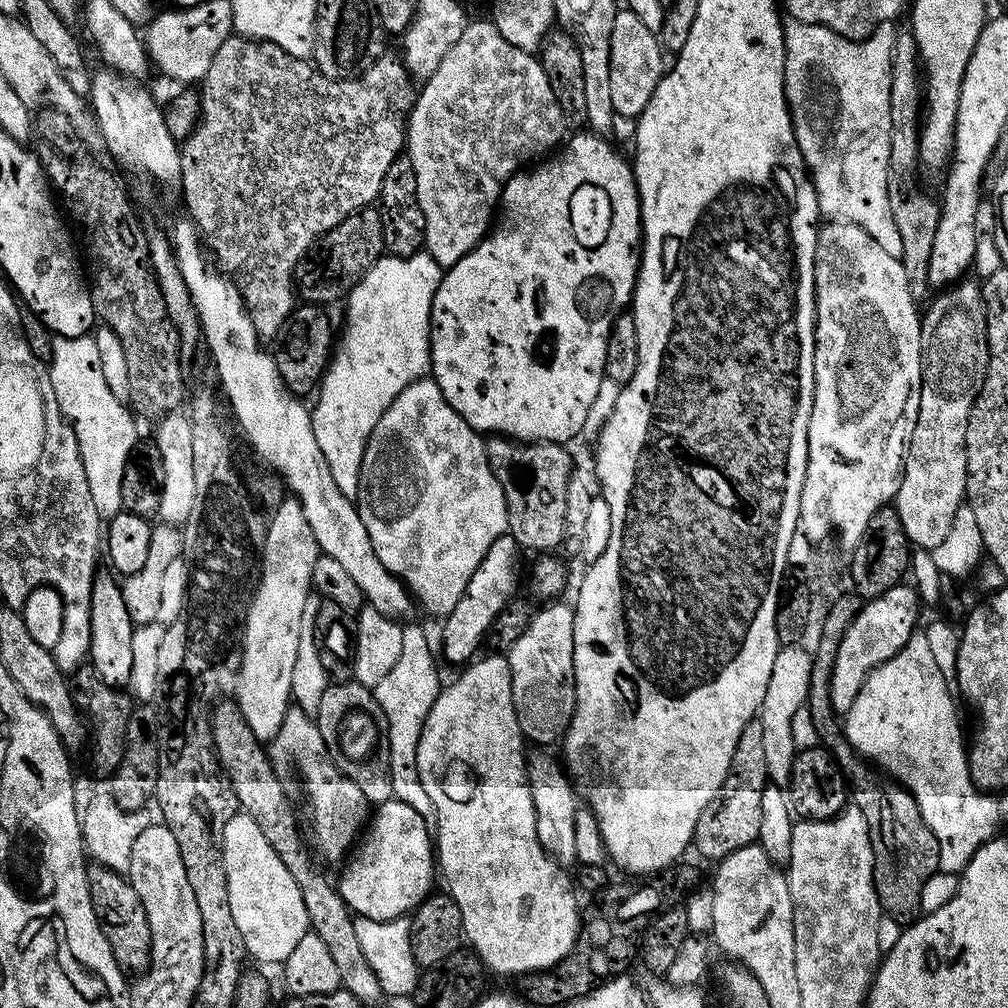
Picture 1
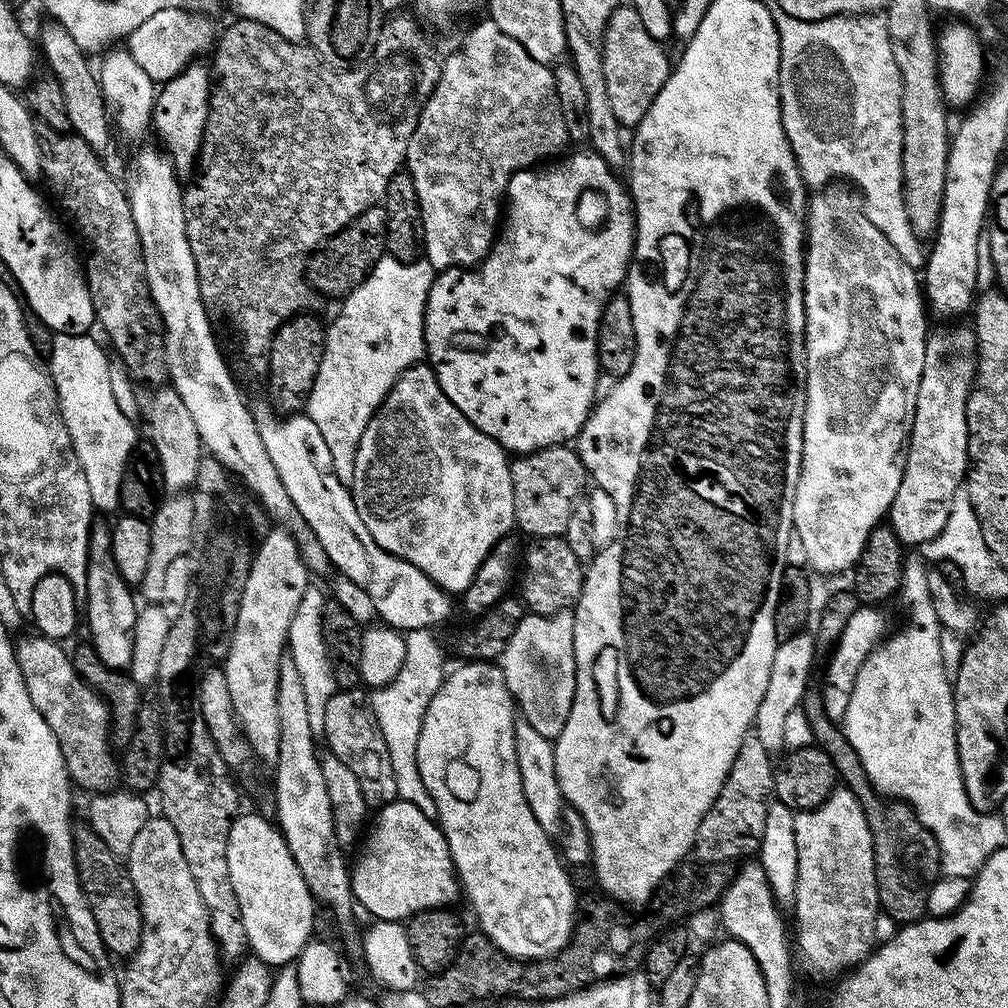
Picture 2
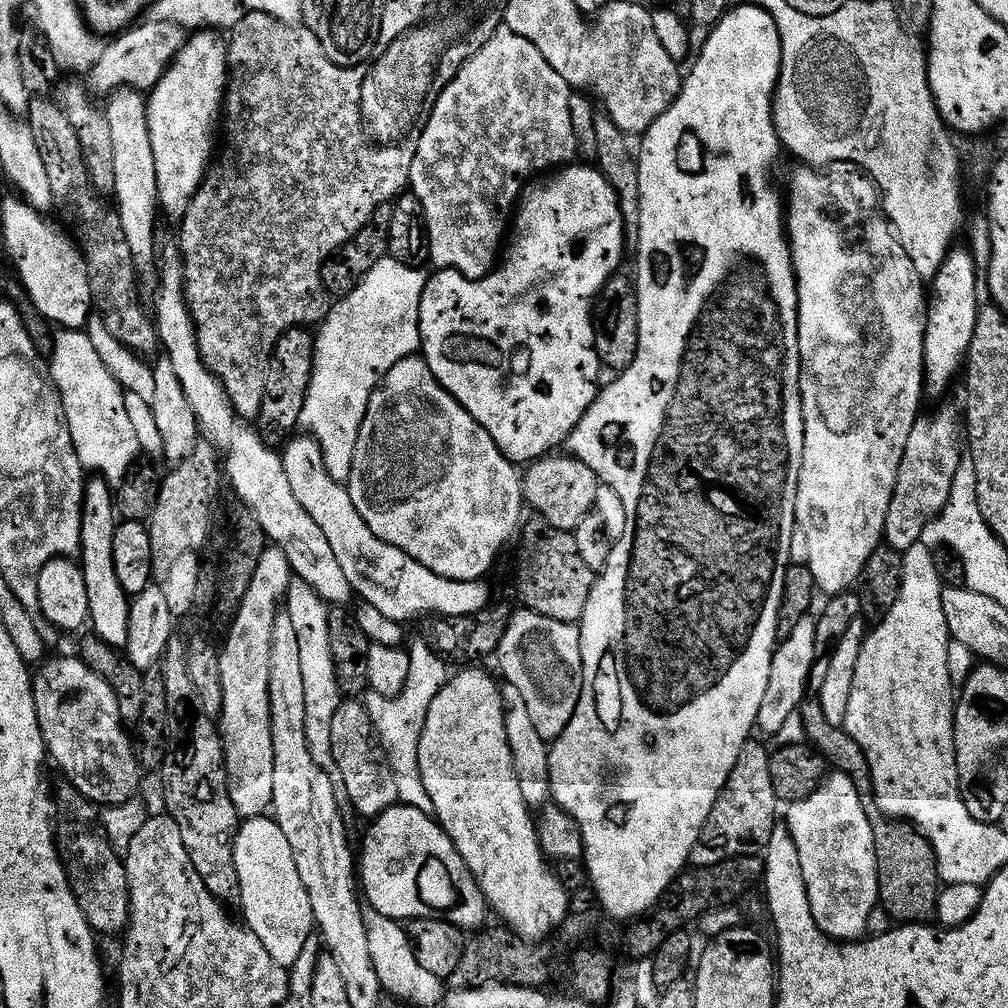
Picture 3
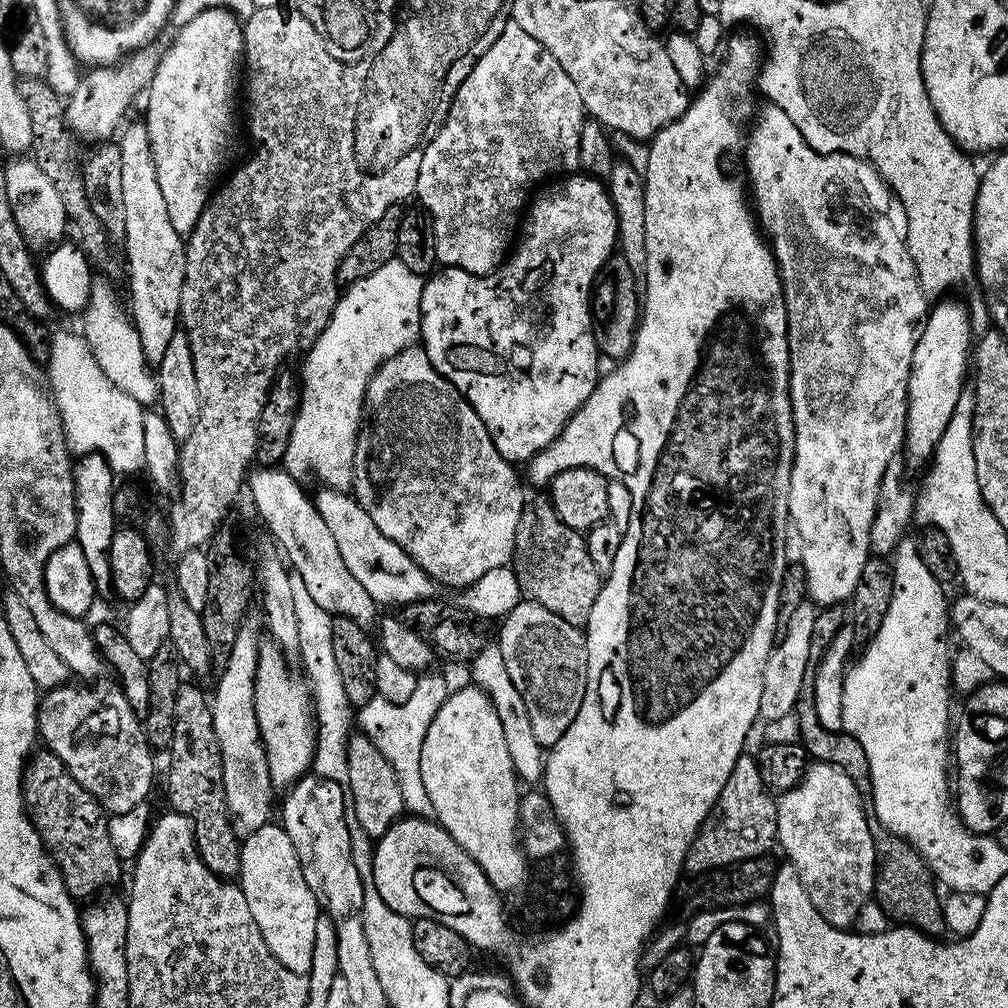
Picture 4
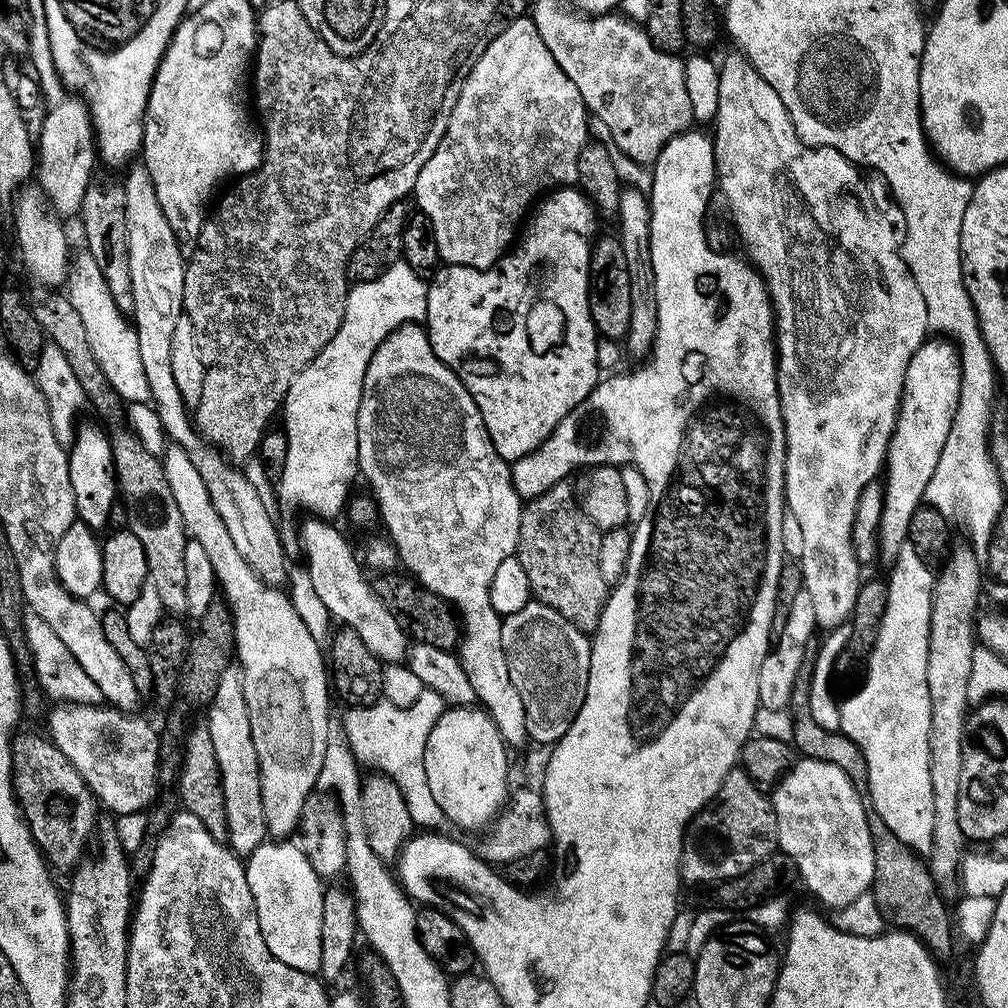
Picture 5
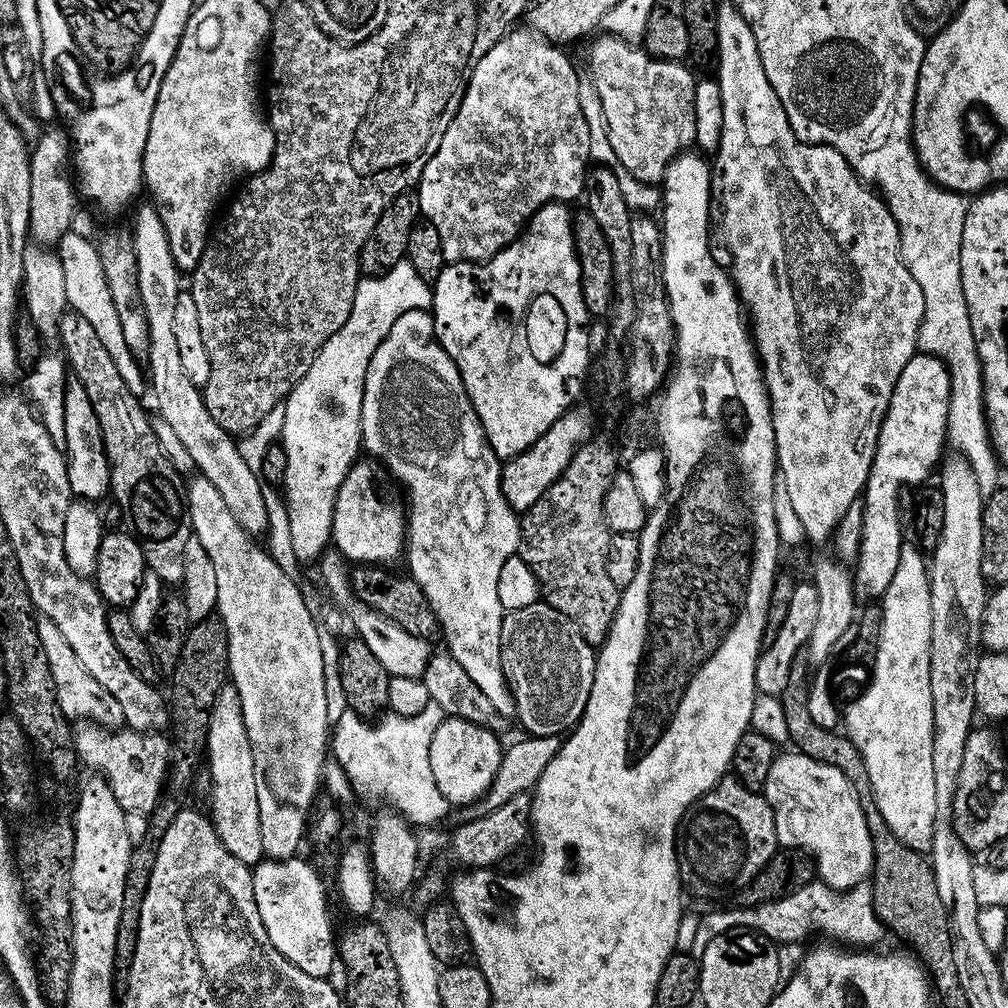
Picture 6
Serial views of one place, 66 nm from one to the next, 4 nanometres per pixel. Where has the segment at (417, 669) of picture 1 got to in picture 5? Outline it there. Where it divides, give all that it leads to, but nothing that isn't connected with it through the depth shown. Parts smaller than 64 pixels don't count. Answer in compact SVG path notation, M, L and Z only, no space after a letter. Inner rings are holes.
M425 690L410 706L399 708L387 702L377 702L367 706L352 706L347 709L344 716L343 739L347 741L348 747L361 765L373 764L377 773L389 776L396 789L400 792L406 804L406 810L410 810L410 818L413 825L424 830L439 829L439 824L445 823L444 812L434 802L434 794L430 794L430 786L426 782L426 770L424 769L424 751L426 742L430 738L430 730L438 722L438 718L446 711L446 701L438 692Z

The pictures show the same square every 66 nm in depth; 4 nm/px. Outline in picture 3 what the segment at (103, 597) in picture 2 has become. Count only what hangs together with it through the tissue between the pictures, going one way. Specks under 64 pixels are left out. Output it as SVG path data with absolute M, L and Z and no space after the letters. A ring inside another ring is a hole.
M92 474L84 482L84 500L80 503L80 556L78 563L82 570L82 582L86 582L86 602L91 631L101 636L111 648L123 649L128 640L128 606L130 597L118 583L118 574L114 574L114 530L118 523L118 513L114 503L114 488L109 481L99 474Z

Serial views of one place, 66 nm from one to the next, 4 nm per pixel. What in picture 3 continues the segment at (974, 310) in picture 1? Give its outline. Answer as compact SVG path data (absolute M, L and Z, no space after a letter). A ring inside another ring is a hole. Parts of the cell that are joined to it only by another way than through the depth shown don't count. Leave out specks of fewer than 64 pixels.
M940 408L933 416L921 415L906 438L900 472L892 487L890 506L886 510L883 543L903 554L918 543L923 527L937 517L950 494L954 474L962 463L962 424L948 408Z

